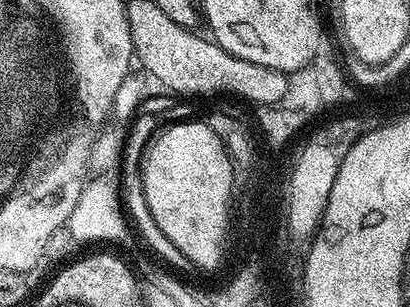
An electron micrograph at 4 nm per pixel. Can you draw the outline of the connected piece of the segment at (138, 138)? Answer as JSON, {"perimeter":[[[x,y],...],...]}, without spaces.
{"perimeter":[[[139,116],[130,123],[129,129],[125,135],[125,141],[121,146],[121,161],[117,166],[117,169],[119,169],[119,181],[117,181],[119,196],[126,217],[133,227],[134,233],[139,233],[140,236],[143,237],[144,244],[156,254],[157,257],[155,258],[158,259],[164,267],[174,271],[176,275],[190,280],[195,274],[193,264],[181,252],[181,248],[177,248],[177,244],[173,244],[173,240],[169,240],[169,236],[165,236],[165,232],[161,232],[161,228],[157,224],[157,220],[153,220],[153,212],[149,212],[149,204],[145,200],[145,188],[143,187],[143,160],[145,151],[152,141],[153,135],[156,133],[156,130],[154,130],[155,122],[151,118],[140,118]]]}

